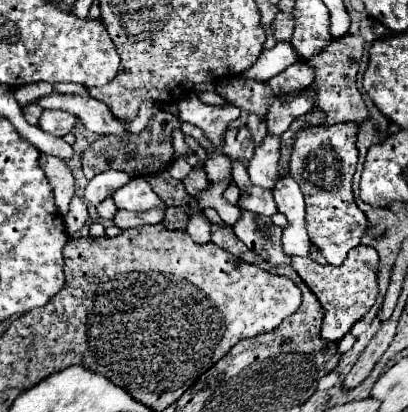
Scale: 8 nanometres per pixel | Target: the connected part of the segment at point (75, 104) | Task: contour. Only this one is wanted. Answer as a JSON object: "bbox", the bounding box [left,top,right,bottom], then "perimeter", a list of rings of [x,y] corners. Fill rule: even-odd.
{"bbox":[38,91,126,135],"perimeter":[[[52,91],[50,95],[44,95],[38,99],[38,105],[42,109],[62,109],[66,113],[76,115],[84,127],[96,135],[126,135],[126,123],[116,121],[106,105],[102,101],[96,101],[94,97],[80,97],[80,95],[64,95]]]}

